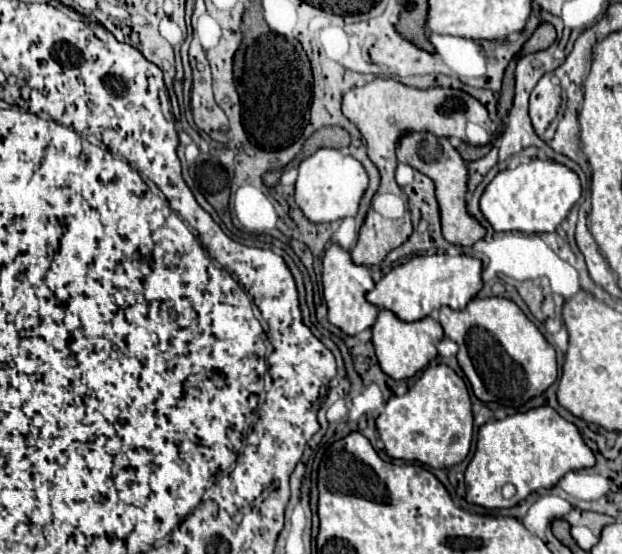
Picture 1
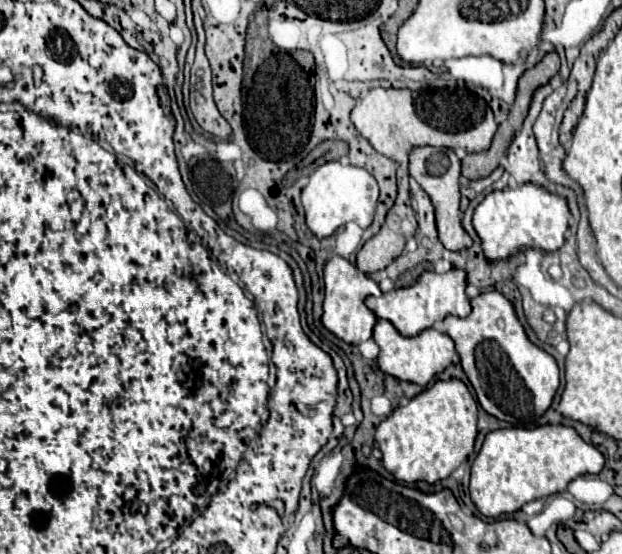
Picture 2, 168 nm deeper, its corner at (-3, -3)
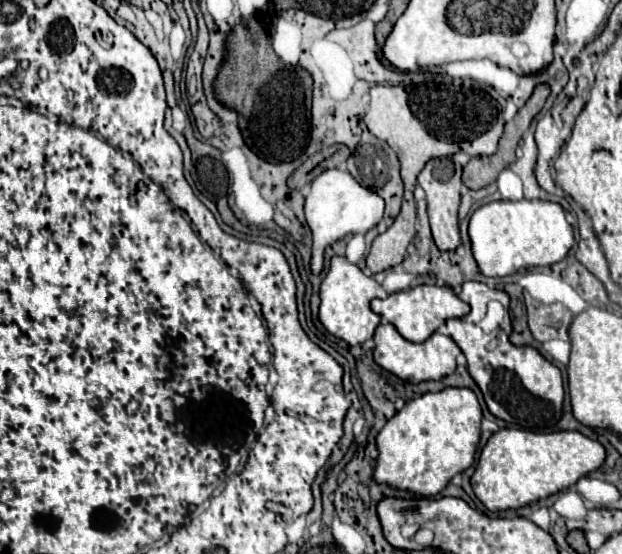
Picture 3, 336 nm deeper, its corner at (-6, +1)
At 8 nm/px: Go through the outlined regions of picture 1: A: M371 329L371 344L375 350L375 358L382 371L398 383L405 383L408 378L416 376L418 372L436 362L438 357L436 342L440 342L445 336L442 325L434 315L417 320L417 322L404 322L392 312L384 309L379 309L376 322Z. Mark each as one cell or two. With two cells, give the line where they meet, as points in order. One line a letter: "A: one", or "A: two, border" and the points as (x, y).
A: one

